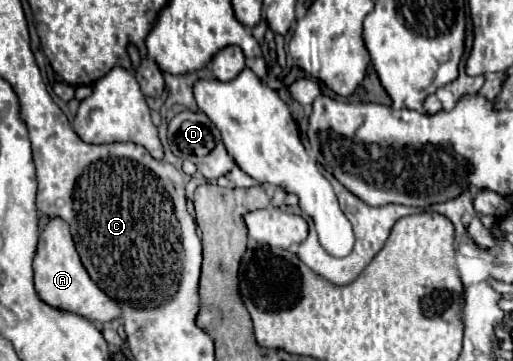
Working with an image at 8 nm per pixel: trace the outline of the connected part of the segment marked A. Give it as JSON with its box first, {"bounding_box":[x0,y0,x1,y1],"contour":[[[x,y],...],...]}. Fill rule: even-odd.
{"bounding_box":[34,217,122,323],"contour":[[[60,217],[50,219],[46,229],[38,237],[38,249],[34,255],[34,287],[36,287],[38,297],[46,305],[82,315],[88,321],[106,323],[106,321],[118,319],[122,313],[118,303],[108,299],[100,291],[100,287],[96,287],[96,283],[92,283],[90,275],[84,271],[80,257],[76,255],[72,237],[68,233],[68,223],[64,223],[64,219],[60,219]]]}

